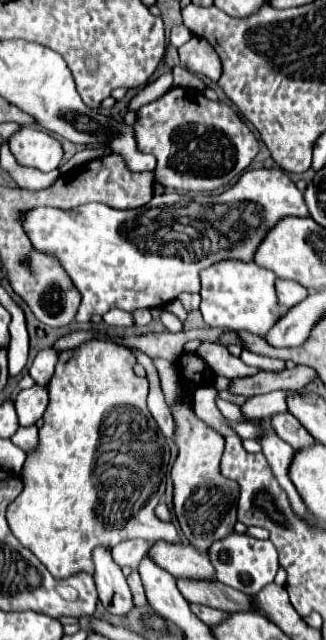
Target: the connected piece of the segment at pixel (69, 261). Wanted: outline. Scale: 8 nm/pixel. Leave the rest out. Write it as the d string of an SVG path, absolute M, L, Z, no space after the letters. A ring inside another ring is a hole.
M260 168L246 170L240 180L222 194L206 198L202 196L196 200L186 194L166 192L162 196L154 196L146 206L134 210L116 210L98 202L84 204L66 212L58 208L36 208L24 216L24 230L36 250L52 252L58 256L74 286L82 294L76 322L88 324L94 312L106 314L112 308L126 312L134 312L136 308L160 308L176 300L180 292L198 292L198 274L202 268L208 268L222 260L252 262L262 238L266 238L266 234L280 222L280 218L288 216L308 216L304 194L296 188L296 184L282 168ZM190 212L198 212L200 218Z

